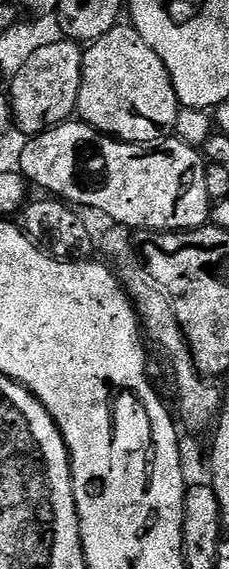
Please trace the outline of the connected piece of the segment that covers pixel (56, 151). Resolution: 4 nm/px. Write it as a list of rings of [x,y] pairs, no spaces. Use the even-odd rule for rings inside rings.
[[[81,122],[58,124],[40,136],[29,137],[20,161],[22,175],[33,187],[35,184],[43,188],[46,191],[43,193],[74,206],[104,210],[104,214],[108,214],[108,218],[116,223],[131,230],[142,228],[143,233],[187,232],[193,228],[207,227],[212,201],[204,182],[206,166],[201,151],[180,139],[158,140],[154,145],[128,144]]]

